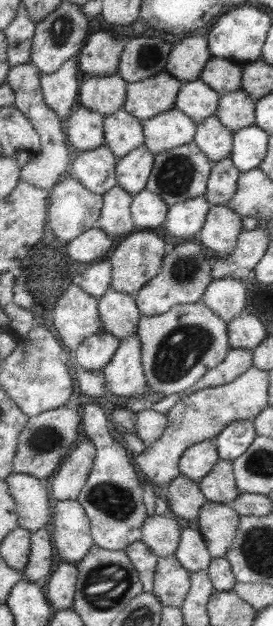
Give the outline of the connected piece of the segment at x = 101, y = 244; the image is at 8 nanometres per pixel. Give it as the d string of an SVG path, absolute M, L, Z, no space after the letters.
M97 228L90 229L81 237L75 238L67 244L68 256L74 262L89 262L83 267L93 262L99 262L105 254L113 248L113 239L105 231Z

